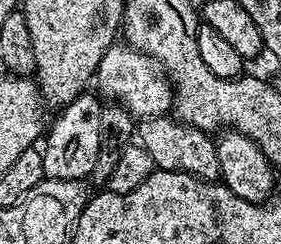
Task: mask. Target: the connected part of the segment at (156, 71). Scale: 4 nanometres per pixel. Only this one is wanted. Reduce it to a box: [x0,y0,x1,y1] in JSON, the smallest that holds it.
[94,43,172,119]

